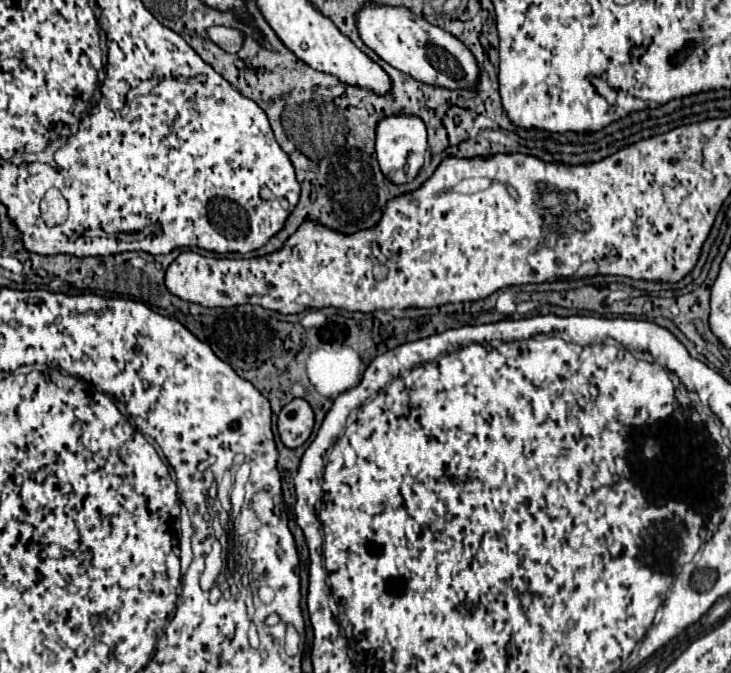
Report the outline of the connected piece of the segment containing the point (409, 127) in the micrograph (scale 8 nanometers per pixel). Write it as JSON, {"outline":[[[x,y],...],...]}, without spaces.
{"outline":[[[385,117],[385,121],[377,125],[377,159],[383,175],[391,183],[401,185],[413,181],[425,163],[425,151],[427,131],[419,117]]]}

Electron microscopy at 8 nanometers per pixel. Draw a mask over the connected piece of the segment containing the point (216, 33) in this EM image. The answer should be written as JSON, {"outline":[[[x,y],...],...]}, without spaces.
{"outline":[[[209,27],[207,29],[209,39],[221,47],[227,53],[237,53],[237,49],[241,49],[241,41],[243,35],[237,29],[229,29],[229,27]]]}

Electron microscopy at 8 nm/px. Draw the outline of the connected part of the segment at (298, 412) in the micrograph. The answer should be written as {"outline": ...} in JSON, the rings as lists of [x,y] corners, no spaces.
{"outline":[[[293,399],[281,409],[277,417],[279,437],[283,445],[287,445],[289,449],[301,447],[309,439],[313,425],[315,425],[315,415],[305,399]]]}

